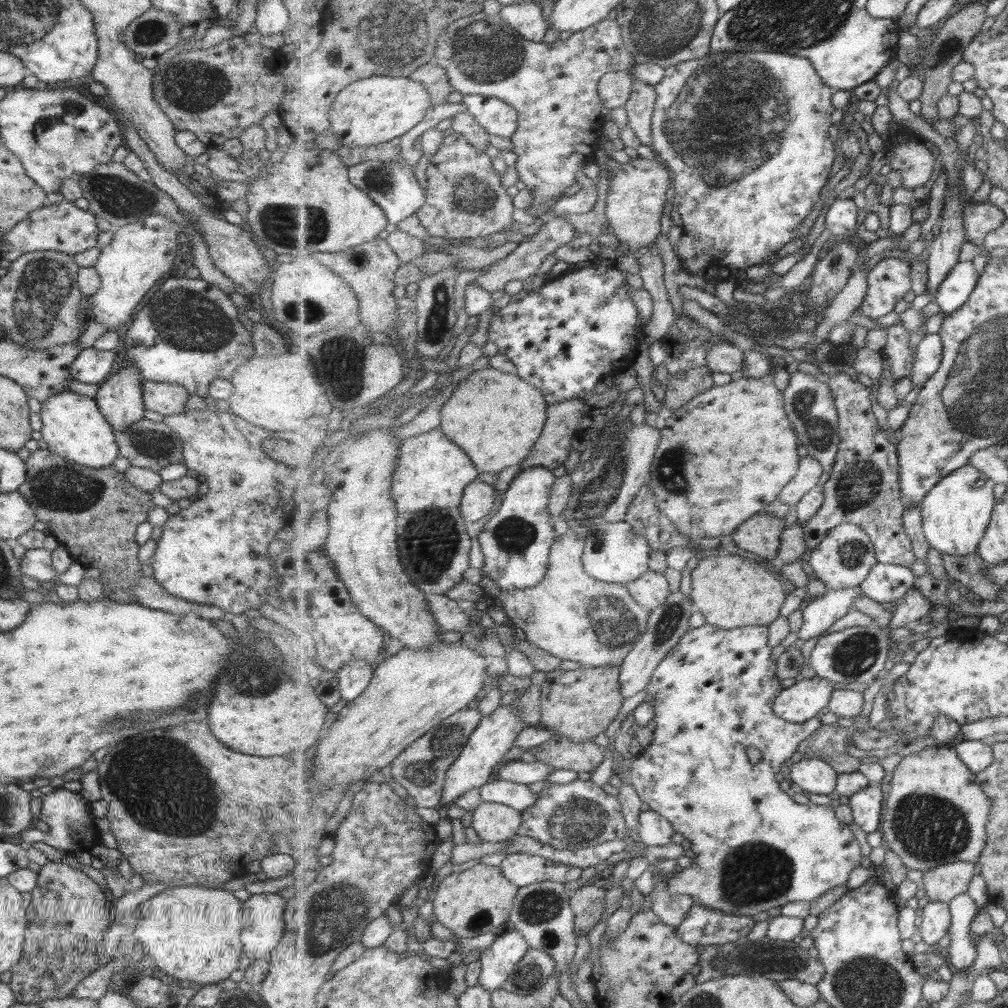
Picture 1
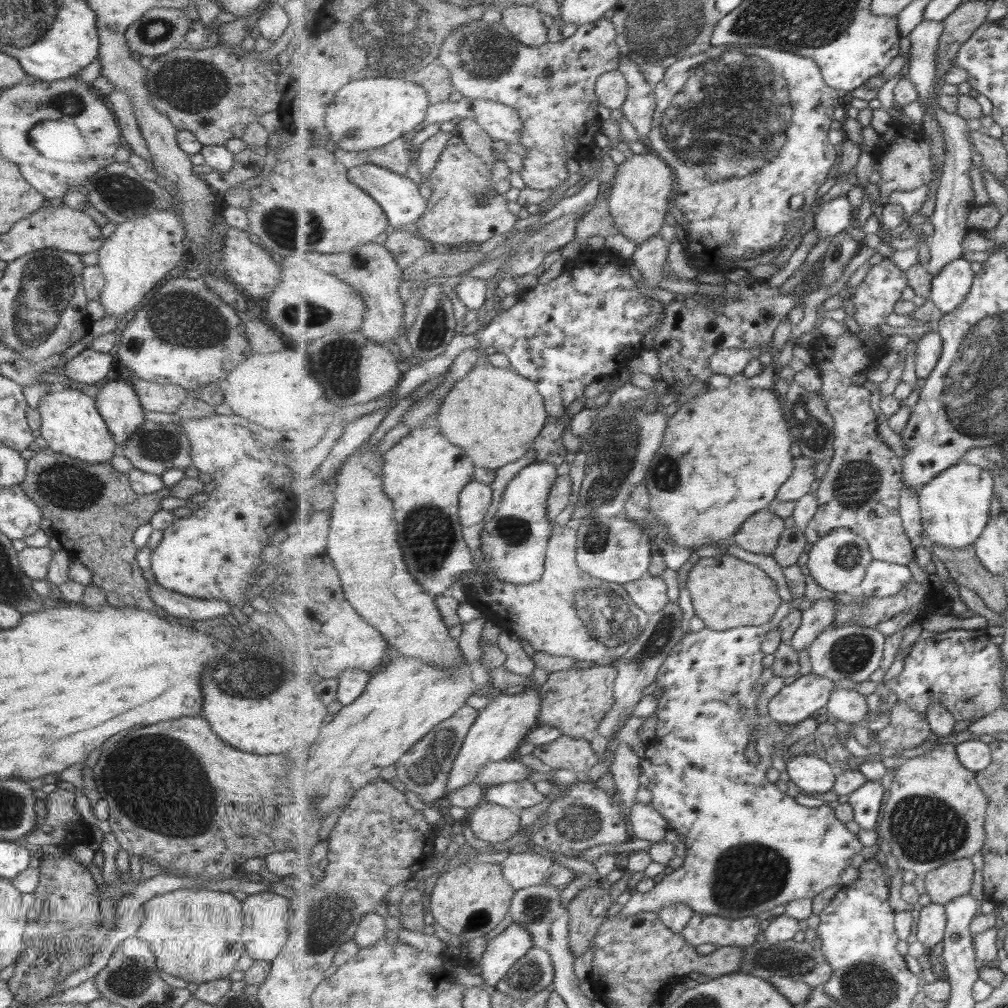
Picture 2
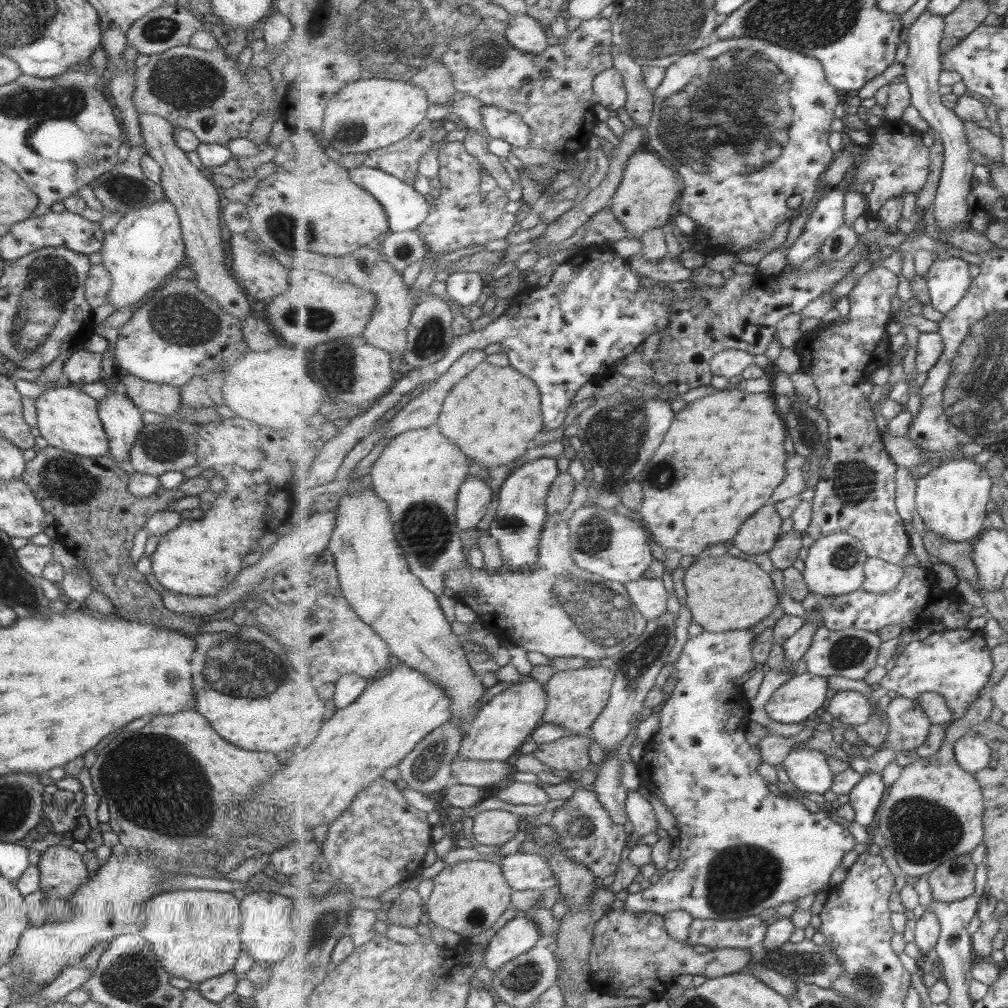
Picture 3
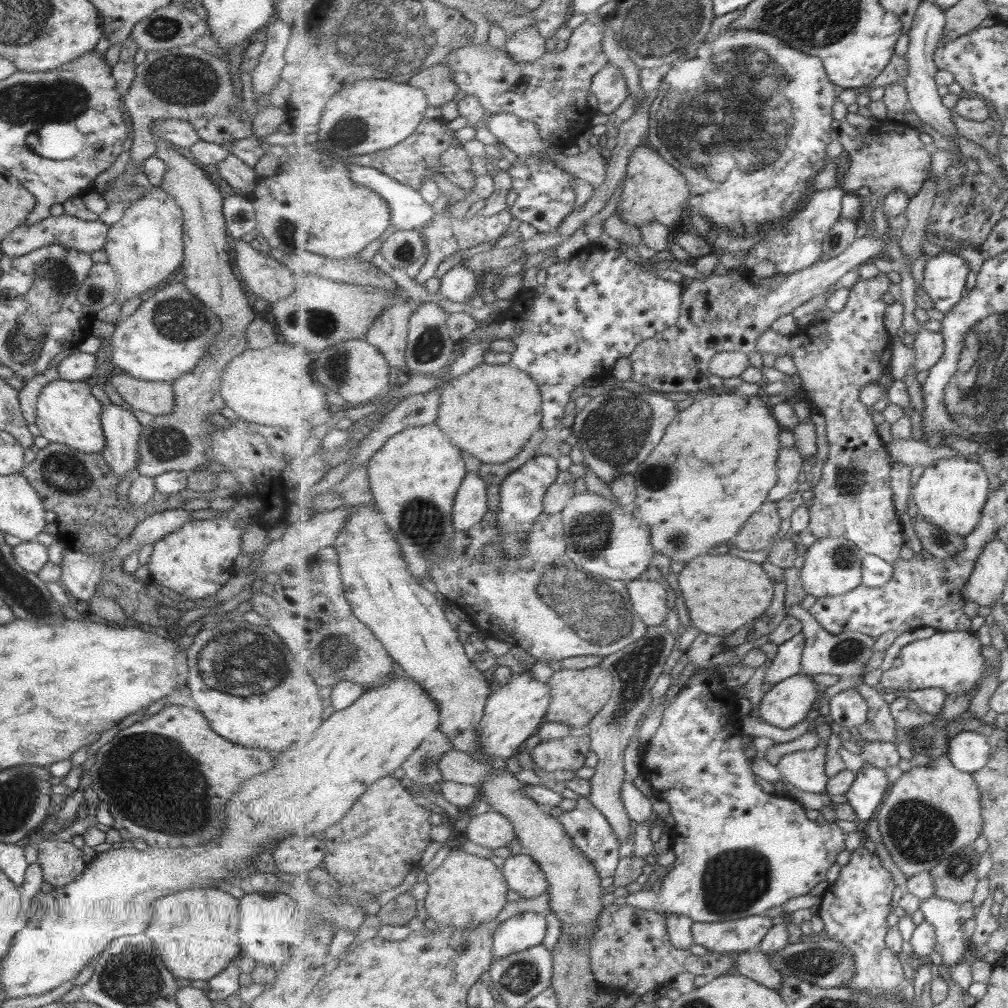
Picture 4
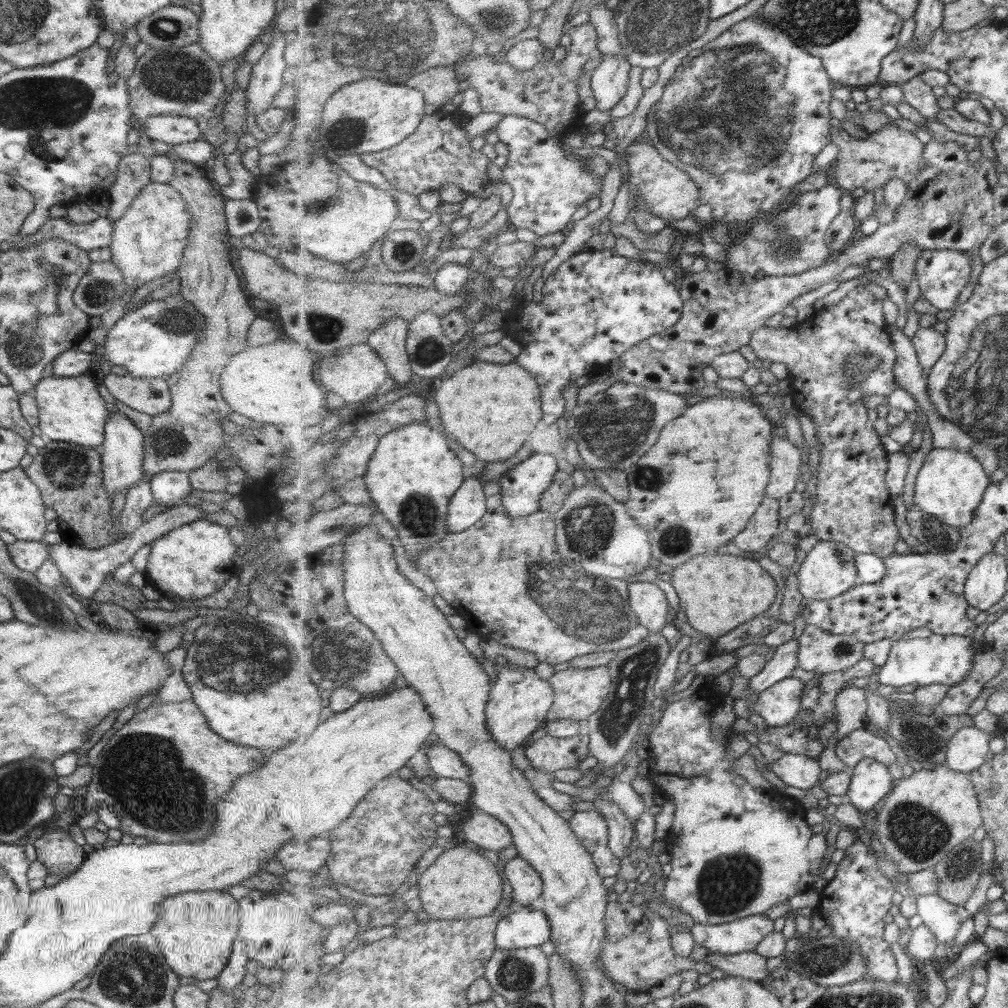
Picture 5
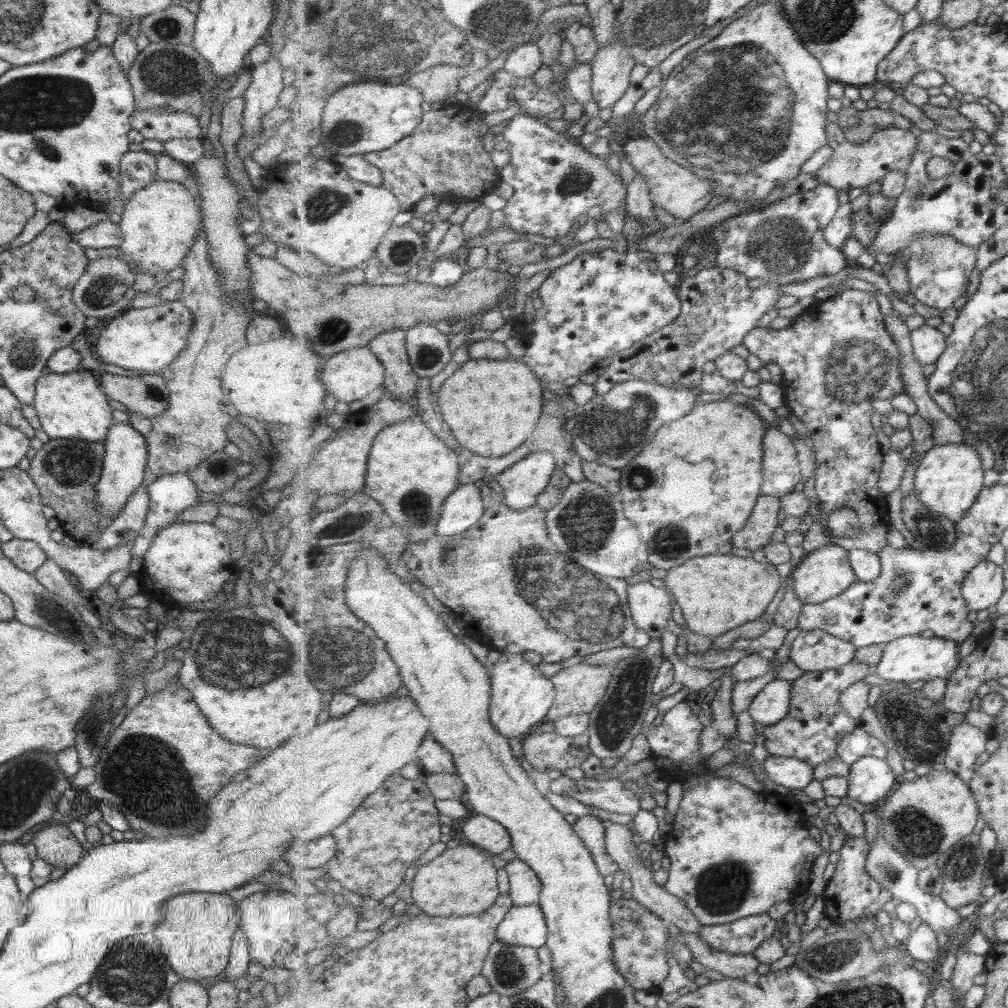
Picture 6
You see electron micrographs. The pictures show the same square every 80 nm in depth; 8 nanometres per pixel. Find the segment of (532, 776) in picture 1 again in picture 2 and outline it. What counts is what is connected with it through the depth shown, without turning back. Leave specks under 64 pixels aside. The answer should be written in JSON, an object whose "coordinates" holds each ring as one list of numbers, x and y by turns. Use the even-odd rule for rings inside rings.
{"coordinates":[[515,756,512,759,500,760,498,763,489,763,477,772,479,785,498,785,506,782,519,782,527,780,527,776,534,772]]}

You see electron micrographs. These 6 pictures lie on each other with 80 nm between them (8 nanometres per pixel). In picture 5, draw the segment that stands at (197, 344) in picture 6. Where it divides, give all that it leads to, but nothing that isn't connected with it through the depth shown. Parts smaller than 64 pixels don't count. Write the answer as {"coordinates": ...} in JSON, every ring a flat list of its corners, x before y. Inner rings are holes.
{"coordinates":[[172,155,174,173,169,183,187,203,192,217,187,231,187,244,183,249,179,266,176,268,180,280,180,295,204,318,201,332,196,336,193,348,188,352,187,358,170,375,164,379,170,392,170,407,161,415,153,417,153,424,143,432,143,463,141,472,143,479,149,479,161,472,176,471,188,473,201,468,206,461,223,447,225,434,221,430,221,421,230,413,230,406,220,393,220,372,230,361,231,354,243,350,247,346,246,334,249,325,255,316,253,309,247,305,245,296,239,289,237,275,231,267,229,260,230,237,226,232,224,215,224,199,205,178,201,167,184,162]]}

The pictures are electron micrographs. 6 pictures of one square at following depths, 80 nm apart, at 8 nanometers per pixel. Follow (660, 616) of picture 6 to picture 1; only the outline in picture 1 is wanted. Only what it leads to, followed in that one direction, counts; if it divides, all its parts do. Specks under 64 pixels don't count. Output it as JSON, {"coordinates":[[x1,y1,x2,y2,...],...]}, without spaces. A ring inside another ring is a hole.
{"coordinates":[[651,571,643,575,641,579,627,583,626,587,630,589,634,599,648,611,659,608,671,594,667,578,662,573]]}

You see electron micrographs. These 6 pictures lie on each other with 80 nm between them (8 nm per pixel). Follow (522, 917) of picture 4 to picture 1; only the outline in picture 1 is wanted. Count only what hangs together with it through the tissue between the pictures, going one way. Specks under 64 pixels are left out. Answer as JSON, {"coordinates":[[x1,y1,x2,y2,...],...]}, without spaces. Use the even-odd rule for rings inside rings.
{"coordinates":[[510,927,507,933,502,931,497,933,495,942,480,956,482,972,480,973,479,984,491,992,504,989,509,976,515,971,518,962,528,954,529,948,531,947,527,944,527,940]]}

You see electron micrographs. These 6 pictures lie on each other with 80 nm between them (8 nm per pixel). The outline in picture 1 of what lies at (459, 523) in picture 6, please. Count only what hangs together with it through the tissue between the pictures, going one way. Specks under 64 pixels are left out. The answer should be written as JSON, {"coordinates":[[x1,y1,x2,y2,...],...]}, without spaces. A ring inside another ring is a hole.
{"coordinates":[[477,478,466,489,462,499,462,515,467,523,479,522,487,514,491,514,497,492,493,486,489,486]]}

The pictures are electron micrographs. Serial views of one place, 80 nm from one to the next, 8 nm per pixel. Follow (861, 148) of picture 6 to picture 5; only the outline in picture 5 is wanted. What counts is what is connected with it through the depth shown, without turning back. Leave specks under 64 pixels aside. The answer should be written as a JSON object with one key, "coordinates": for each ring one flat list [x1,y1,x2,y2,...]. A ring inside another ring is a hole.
{"coordinates":[[889,124,883,130,870,134,869,138,855,138,842,127,832,126,831,138,839,152,827,169,833,183,845,193,855,188,863,188,866,191,884,188,887,182,894,178,903,179,908,186,920,175,921,170,928,167,924,161,926,144,923,144,915,133,899,126]]}

